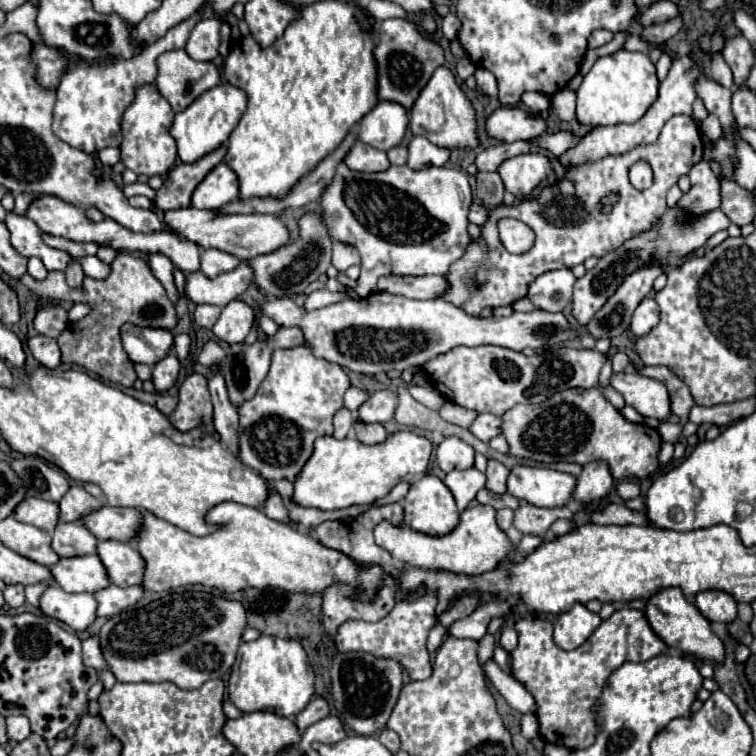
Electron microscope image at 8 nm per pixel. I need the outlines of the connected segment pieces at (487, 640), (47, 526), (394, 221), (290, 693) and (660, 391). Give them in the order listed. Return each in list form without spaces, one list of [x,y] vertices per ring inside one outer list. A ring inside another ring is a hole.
[[[486,634],[484,640],[480,640],[480,662],[486,662],[490,660],[490,654],[494,652],[494,642],[496,642],[496,634]]]
[[[28,498],[14,512],[16,520],[32,524],[40,530],[52,532],[60,524],[60,506],[56,502],[46,502],[40,498]]]
[[[344,160],[338,164],[332,182],[324,188],[320,196],[322,222],[332,240],[352,244],[362,256],[362,274],[356,280],[352,292],[360,298],[376,292],[376,282],[380,276],[426,276],[426,274],[446,274],[448,266],[464,254],[468,236],[468,206],[472,204],[472,192],[468,178],[456,168],[436,168],[428,166],[422,170],[412,170],[408,164],[390,166],[384,172],[356,172],[350,170]]]
[[[260,636],[258,640],[240,644],[240,656],[228,680],[228,698],[242,712],[268,710],[278,716],[292,718],[306,708],[314,694],[314,672],[308,666],[304,648],[296,640],[276,636]]]
[[[638,372],[612,374],[610,386],[618,390],[628,406],[634,406],[642,416],[666,420],[670,414],[670,398],[664,384],[646,378]]]

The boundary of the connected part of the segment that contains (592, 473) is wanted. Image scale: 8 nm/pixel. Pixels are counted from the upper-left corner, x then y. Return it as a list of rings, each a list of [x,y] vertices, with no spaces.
[[[594,460],[584,466],[582,474],[578,476],[578,486],[574,490],[574,498],[580,498],[584,502],[592,502],[598,498],[604,498],[614,486],[614,478],[610,472],[608,462]]]

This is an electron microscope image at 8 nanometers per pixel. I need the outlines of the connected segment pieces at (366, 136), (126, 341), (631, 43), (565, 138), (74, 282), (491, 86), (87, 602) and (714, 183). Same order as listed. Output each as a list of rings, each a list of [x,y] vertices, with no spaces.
[[[382,100],[358,122],[358,138],[386,152],[402,142],[406,126],[408,110],[398,102]]]
[[[124,324],[122,346],[132,362],[142,362],[152,366],[156,364],[156,360],[160,360],[160,356],[164,356],[164,352],[170,352],[172,332],[164,328]]]
[[[630,34],[630,38],[626,40],[626,46],[624,48],[626,50],[638,50],[642,54],[648,54],[650,52],[650,46],[644,40],[640,40],[640,36],[636,36],[636,34]]]
[[[556,132],[550,136],[540,136],[534,138],[532,144],[538,148],[546,148],[550,150],[554,156],[560,156],[560,152],[566,152],[568,148],[572,148],[572,144],[576,144],[576,136],[572,132]]]
[[[72,262],[68,266],[68,286],[70,288],[82,288],[82,280],[84,280],[84,272],[82,272],[80,264]]]
[[[478,68],[474,76],[476,76],[476,82],[478,82],[478,88],[480,88],[480,90],[482,90],[484,94],[491,97],[497,96],[497,80],[489,70],[484,70],[484,68]]]
[[[48,586],[40,600],[40,610],[68,624],[74,632],[84,632],[96,620],[98,602],[94,594],[70,594],[60,586]]]
[[[696,164],[688,176],[690,176],[692,188],[688,194],[684,194],[678,200],[678,206],[690,214],[710,212],[712,208],[718,208],[720,206],[720,182],[714,176],[714,172],[710,172],[710,166]]]

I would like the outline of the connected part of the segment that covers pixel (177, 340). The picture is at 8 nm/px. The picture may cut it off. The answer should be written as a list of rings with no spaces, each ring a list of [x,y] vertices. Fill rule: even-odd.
[[[187,334],[174,335],[173,350],[179,360],[183,361],[190,354],[191,340]]]

